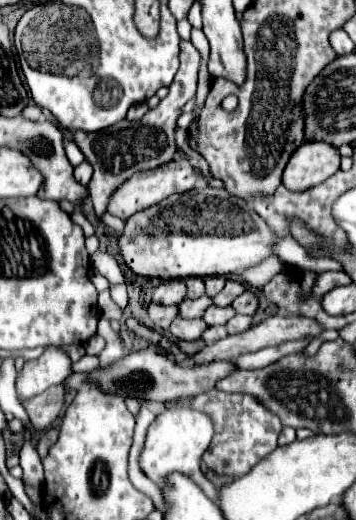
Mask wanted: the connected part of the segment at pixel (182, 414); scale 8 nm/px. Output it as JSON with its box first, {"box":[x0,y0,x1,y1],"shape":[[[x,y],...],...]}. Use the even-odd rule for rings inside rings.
{"box":[141,401,219,501],"shape":[[[175,401],[165,403],[165,409],[157,415],[157,419],[147,429],[145,447],[141,453],[141,469],[143,473],[153,481],[161,483],[161,479],[173,471],[181,471],[189,475],[211,501],[219,501],[219,489],[201,473],[201,455],[207,451],[211,439],[215,435],[215,427],[211,423],[211,417],[199,409],[193,409],[191,403]]]}

